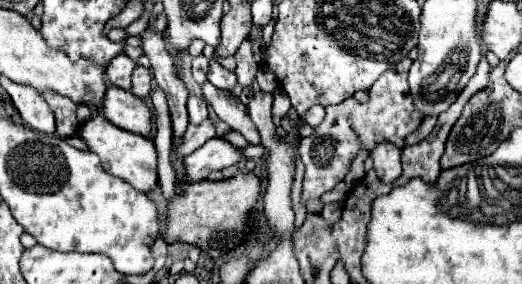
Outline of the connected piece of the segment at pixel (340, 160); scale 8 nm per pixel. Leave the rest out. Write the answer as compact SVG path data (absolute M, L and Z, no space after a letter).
M410 58L396 64L392 70L384 72L378 82L368 88L368 102L358 102L356 98L346 98L340 104L326 106L324 120L314 128L314 134L302 138L300 142L300 156L306 166L304 176L304 190L302 202L306 204L310 198L318 198L324 192L332 190L338 182L344 180L346 172L350 170L352 160L360 150L372 152L376 144L390 142L398 148L404 148L404 138L420 126L424 118L422 112L414 108L414 98L408 86L408 70Z

